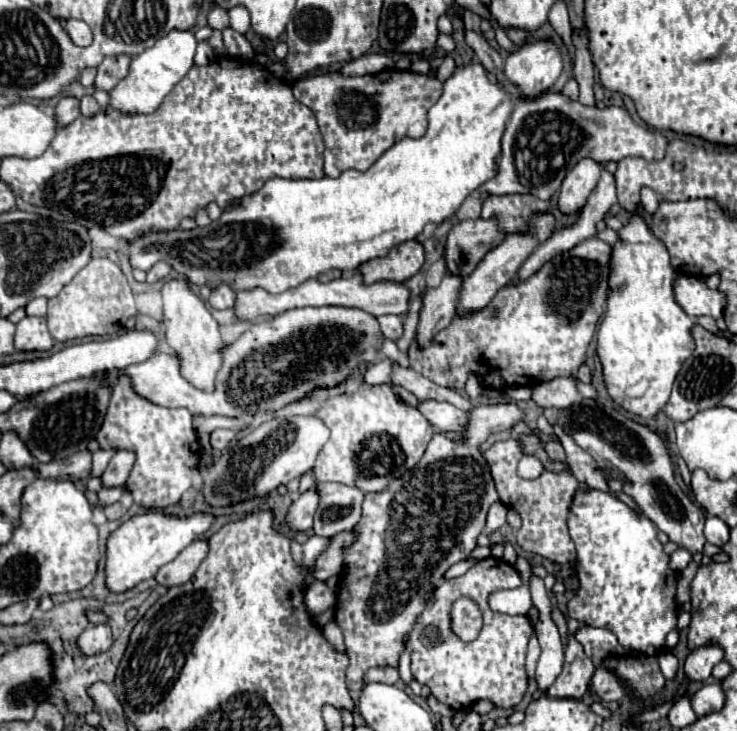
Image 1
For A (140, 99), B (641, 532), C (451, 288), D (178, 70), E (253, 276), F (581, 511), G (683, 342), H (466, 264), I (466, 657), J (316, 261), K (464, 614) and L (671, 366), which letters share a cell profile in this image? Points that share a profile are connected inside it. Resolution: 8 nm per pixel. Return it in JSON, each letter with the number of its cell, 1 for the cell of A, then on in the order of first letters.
{"A":1,"B":2,"C":3,"D":1,"E":4,"F":2,"G":5,"H":6,"I":7,"J":4,"K":8,"L":5}

